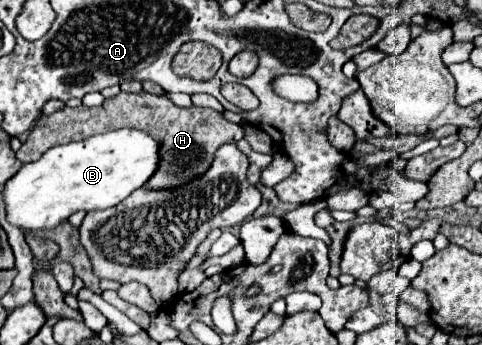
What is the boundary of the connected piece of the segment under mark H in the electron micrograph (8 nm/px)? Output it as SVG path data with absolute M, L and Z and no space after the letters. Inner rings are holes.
M119 92L115 98L105 100L97 108L63 108L49 118L39 118L37 126L29 132L27 142L17 150L17 160L35 162L41 154L53 146L67 144L73 140L85 140L95 134L119 130L119 128L137 128L157 136L161 140L161 164L157 172L147 180L143 188L163 190L189 184L197 176L203 176L213 162L213 156L221 144L237 142L243 138L243 128L223 118L223 114L211 108L177 108L167 98L155 94L125 94Z

